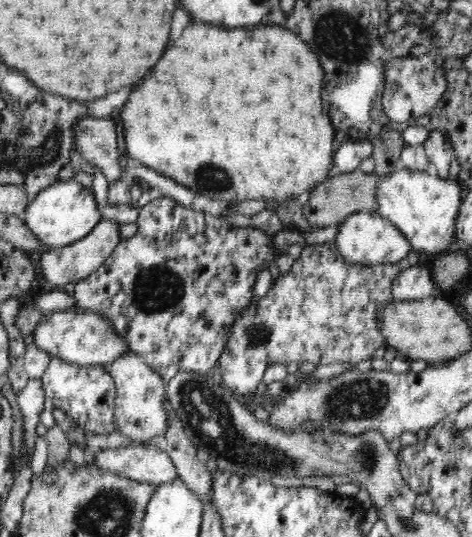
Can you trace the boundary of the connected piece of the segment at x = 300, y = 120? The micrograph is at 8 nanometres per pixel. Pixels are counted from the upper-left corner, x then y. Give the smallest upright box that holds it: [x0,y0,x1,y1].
[121,23,337,204]

